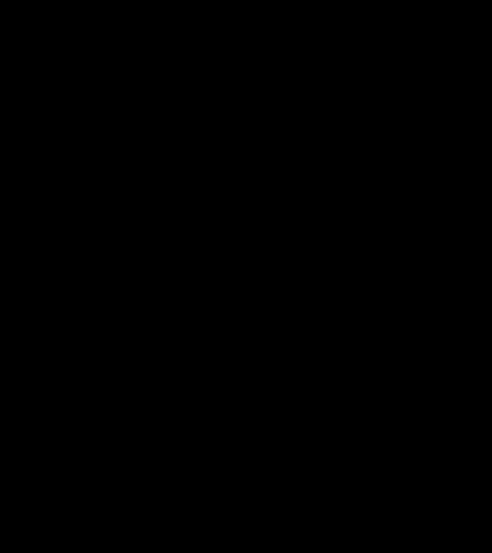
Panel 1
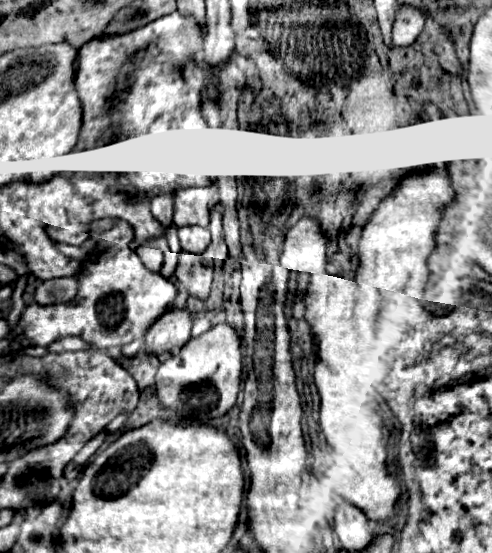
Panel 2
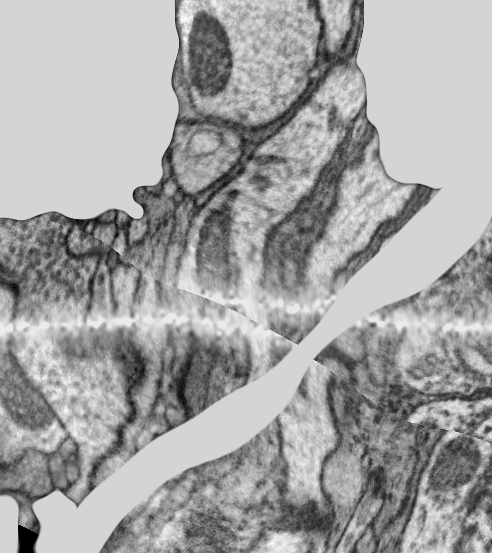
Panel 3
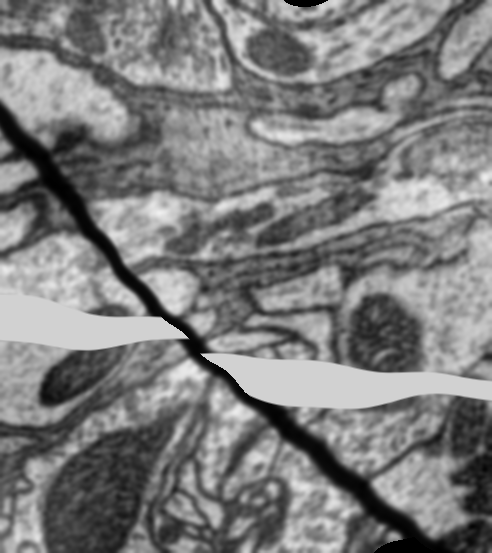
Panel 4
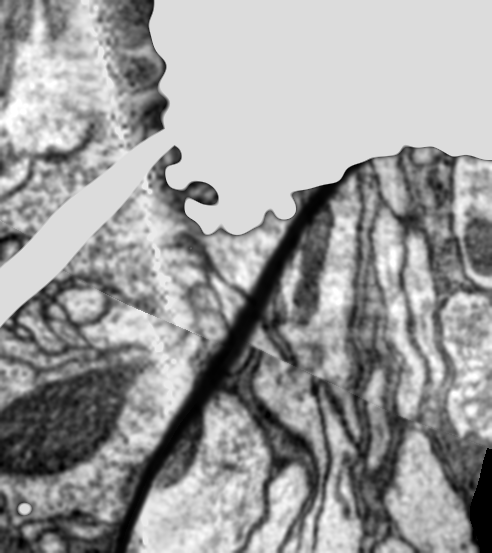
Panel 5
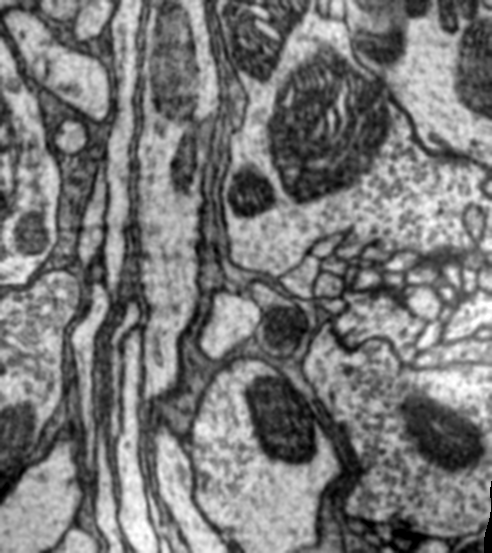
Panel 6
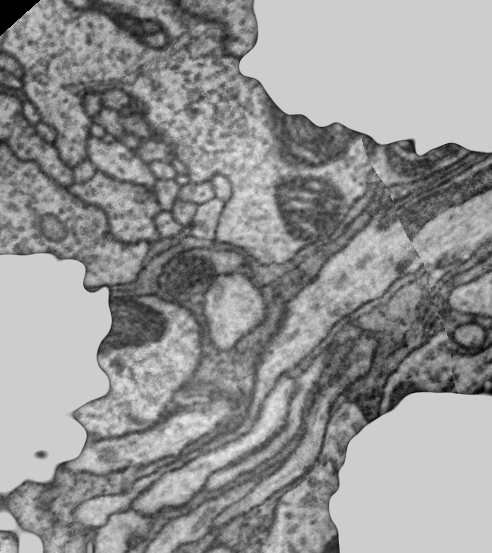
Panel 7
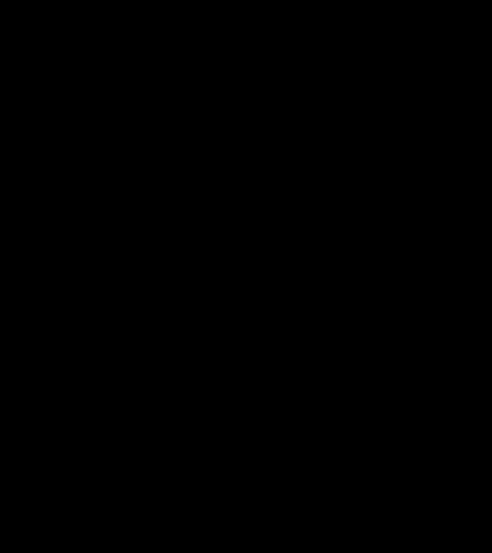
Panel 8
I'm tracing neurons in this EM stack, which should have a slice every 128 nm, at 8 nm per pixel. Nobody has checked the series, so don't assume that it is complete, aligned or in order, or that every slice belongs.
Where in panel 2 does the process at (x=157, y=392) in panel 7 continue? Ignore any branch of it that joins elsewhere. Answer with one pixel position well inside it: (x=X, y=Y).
(x=149, y=513)

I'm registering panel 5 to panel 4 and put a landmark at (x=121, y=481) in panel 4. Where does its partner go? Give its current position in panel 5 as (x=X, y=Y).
(x=66, y=401)

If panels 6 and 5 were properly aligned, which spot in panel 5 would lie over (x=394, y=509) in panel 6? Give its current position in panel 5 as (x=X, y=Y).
(x=98, y=510)

